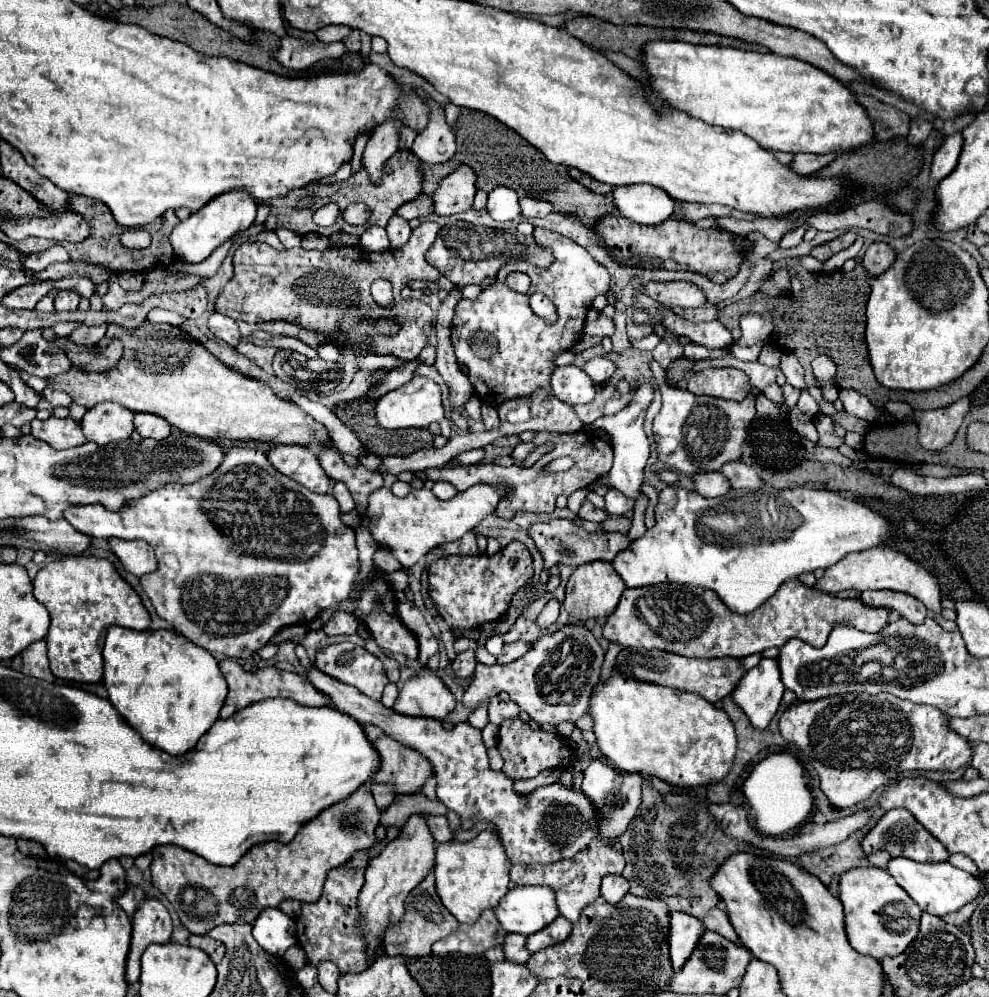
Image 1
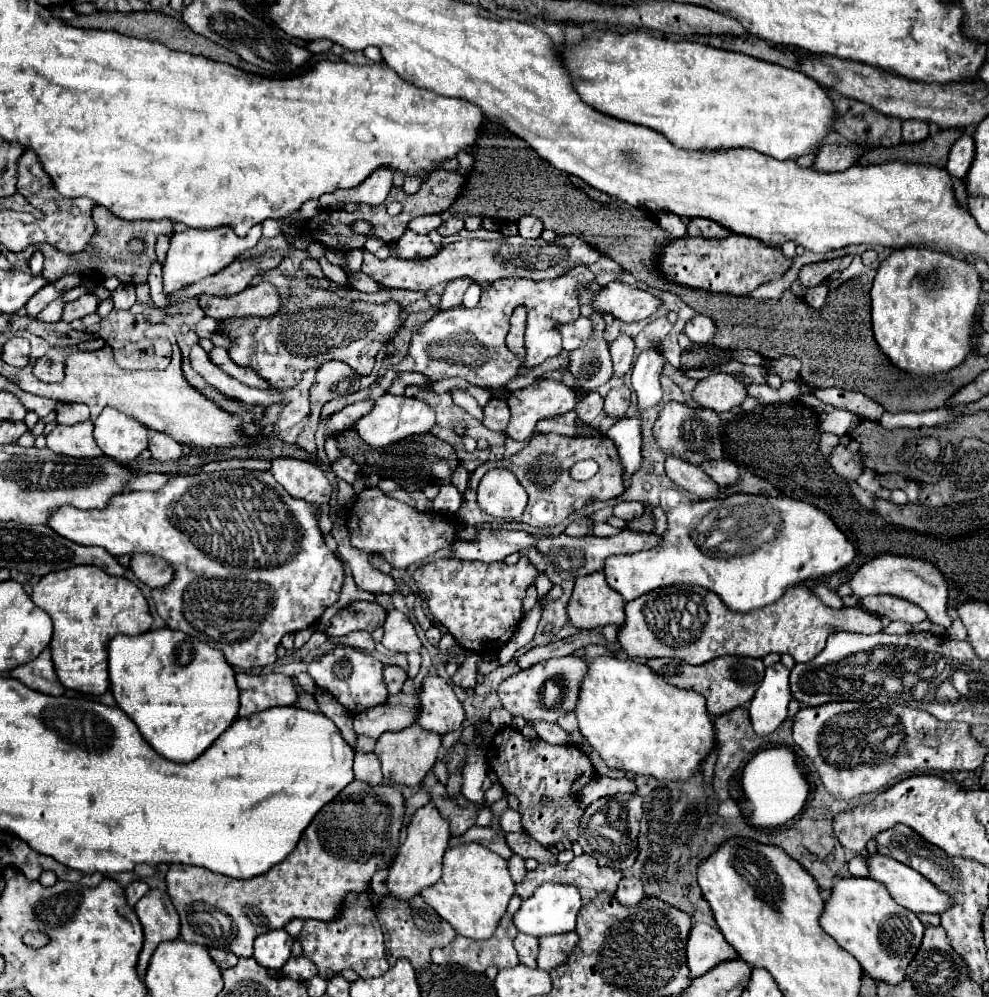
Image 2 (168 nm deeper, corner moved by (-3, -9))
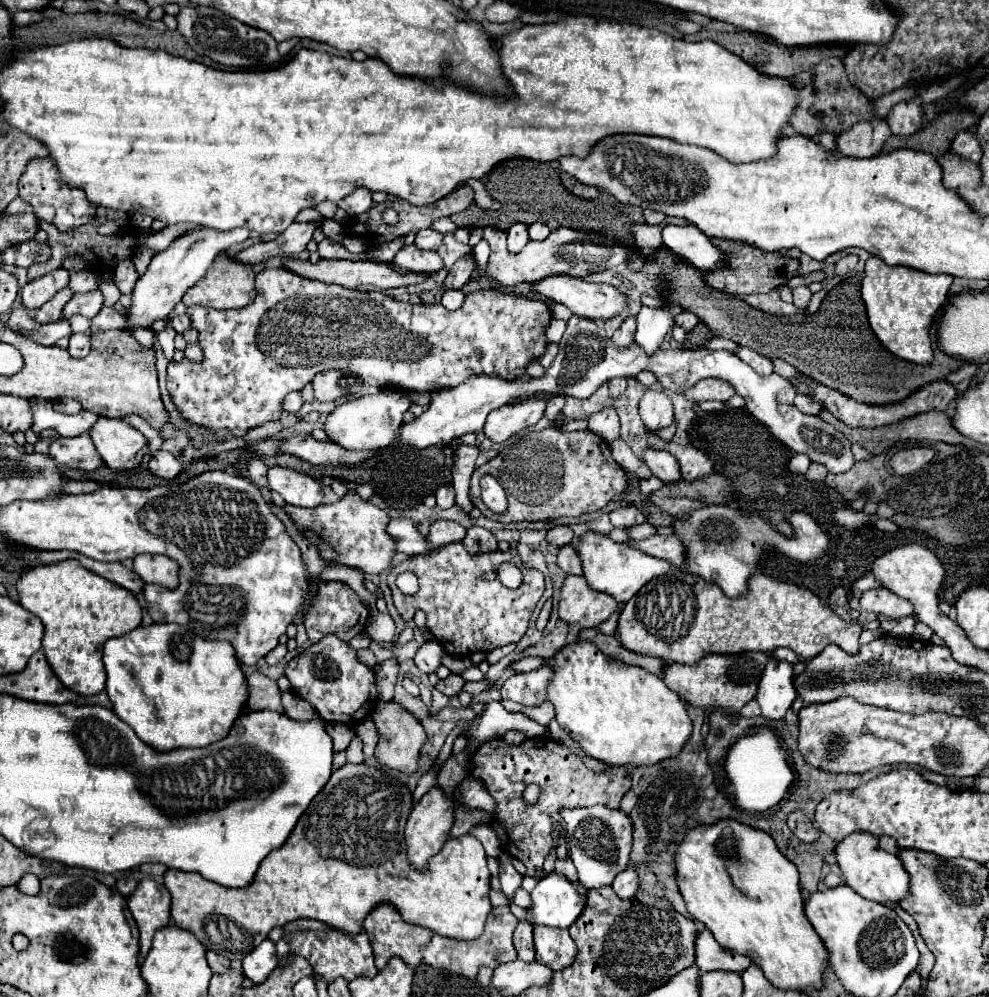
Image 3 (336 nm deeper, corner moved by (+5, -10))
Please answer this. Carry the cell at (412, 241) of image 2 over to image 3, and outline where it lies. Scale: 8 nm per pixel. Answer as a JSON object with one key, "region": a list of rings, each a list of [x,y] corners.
{"region":[[[405,245],[403,249],[399,249],[393,263],[417,273],[437,273],[443,267],[443,261],[437,251],[423,251],[415,245]]]}

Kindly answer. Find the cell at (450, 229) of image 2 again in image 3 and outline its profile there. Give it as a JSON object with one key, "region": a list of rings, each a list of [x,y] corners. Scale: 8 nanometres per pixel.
{"region":[[[425,229],[425,231],[419,231],[419,233],[417,233],[415,245],[417,245],[419,249],[435,251],[435,249],[439,249],[441,241],[443,241],[443,235],[441,235],[439,231],[435,231],[435,229]]]}

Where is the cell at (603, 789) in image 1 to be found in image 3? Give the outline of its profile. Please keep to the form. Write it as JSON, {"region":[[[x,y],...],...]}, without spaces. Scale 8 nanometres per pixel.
{"region":[[[595,805],[589,809],[567,811],[565,839],[569,845],[569,855],[579,871],[579,881],[587,889],[611,885],[615,875],[627,869],[631,855],[631,833],[633,833],[633,823],[629,815],[623,813],[621,809]]]}

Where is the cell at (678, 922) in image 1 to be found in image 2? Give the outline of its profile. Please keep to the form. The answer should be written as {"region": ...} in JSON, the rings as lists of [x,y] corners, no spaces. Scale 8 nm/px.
{"region":[[[695,924],[691,928],[687,942],[687,962],[693,978],[703,976],[707,970],[721,962],[737,958],[739,954],[735,952],[735,948],[725,942],[723,934],[715,926]]]}

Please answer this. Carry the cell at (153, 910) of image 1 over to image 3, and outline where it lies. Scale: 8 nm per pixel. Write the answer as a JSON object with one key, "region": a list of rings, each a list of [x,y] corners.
{"region":[[[145,877],[129,895],[127,907],[139,927],[139,963],[143,963],[151,949],[151,939],[155,931],[171,923],[169,891],[165,889],[165,885],[159,885],[151,877]]]}

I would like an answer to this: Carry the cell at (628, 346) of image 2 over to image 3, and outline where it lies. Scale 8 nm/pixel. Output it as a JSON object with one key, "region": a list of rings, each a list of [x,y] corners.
{"region":[[[627,317],[623,325],[613,333],[611,341],[617,343],[617,347],[629,347],[633,343],[633,335],[635,335],[635,319]]]}

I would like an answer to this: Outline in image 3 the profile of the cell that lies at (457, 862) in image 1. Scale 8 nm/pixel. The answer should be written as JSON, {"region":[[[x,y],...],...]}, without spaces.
{"region":[[[345,763],[341,769],[333,771],[329,783],[301,815],[285,845],[263,859],[249,887],[231,889],[207,881],[199,873],[167,869],[163,879],[171,893],[171,919],[179,929],[191,931],[207,949],[217,951],[231,961],[241,961],[247,953],[251,953],[273,927],[283,927],[285,923],[303,917],[323,921],[335,929],[355,935],[361,931],[361,921],[379,903],[395,905],[405,921],[429,927],[437,935],[473,941],[481,935],[481,931],[485,931],[487,915],[493,909],[489,903],[491,873],[487,869],[485,849],[475,837],[463,835],[449,839],[429,861],[429,869],[425,873],[407,867],[403,821],[407,821],[411,809],[411,793],[399,779],[385,775],[373,765]]]}

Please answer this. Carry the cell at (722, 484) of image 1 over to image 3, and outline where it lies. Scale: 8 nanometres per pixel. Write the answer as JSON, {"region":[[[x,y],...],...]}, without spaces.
{"region":[[[647,449],[643,461],[651,469],[651,473],[659,477],[663,483],[681,481],[681,469],[677,467],[677,459],[673,459],[673,455],[669,455],[667,451]]]}

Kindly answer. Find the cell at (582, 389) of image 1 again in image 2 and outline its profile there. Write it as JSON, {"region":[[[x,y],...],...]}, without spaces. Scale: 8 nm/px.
{"region":[[[541,380],[537,382],[535,386],[527,386],[523,390],[517,390],[509,396],[509,410],[511,410],[511,420],[505,428],[505,434],[513,440],[529,440],[531,434],[535,432],[535,424],[543,418],[549,418],[549,416],[559,416],[559,414],[565,414],[569,410],[573,410],[573,406],[577,404],[577,394],[567,388],[563,382],[557,382],[557,380]]]}

